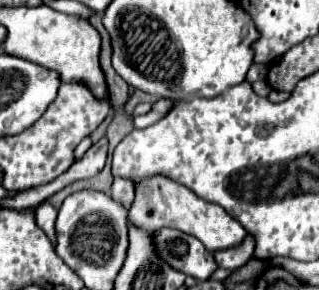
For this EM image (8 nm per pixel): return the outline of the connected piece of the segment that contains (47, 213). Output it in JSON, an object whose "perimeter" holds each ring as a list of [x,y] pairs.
{"perimeter":[[[41,204],[35,208],[37,214],[37,224],[39,228],[47,234],[47,238],[51,238],[53,246],[55,246],[55,218],[57,218],[57,210],[51,204]]]}

